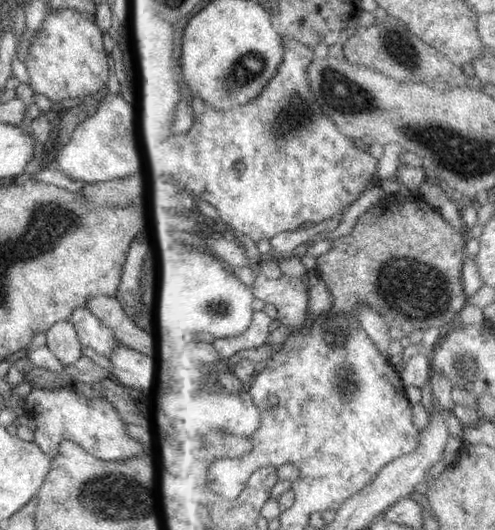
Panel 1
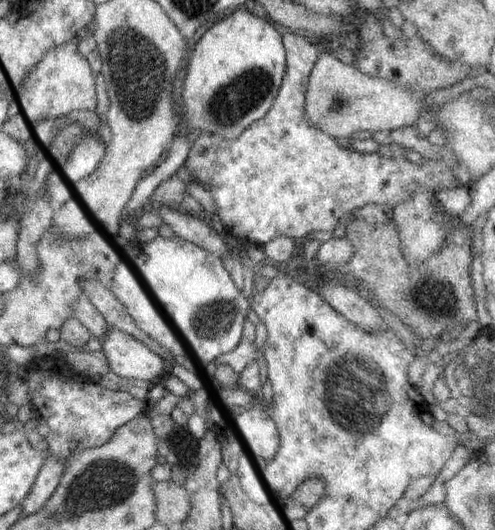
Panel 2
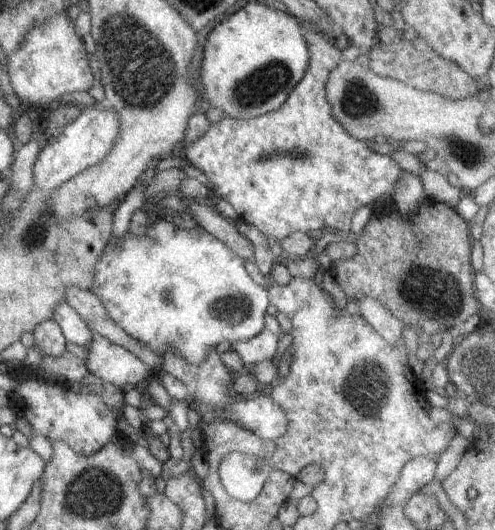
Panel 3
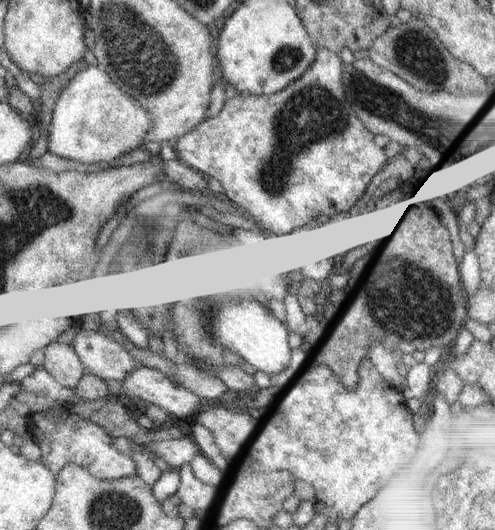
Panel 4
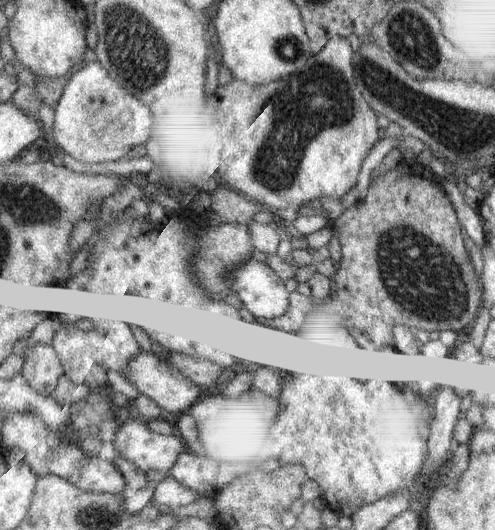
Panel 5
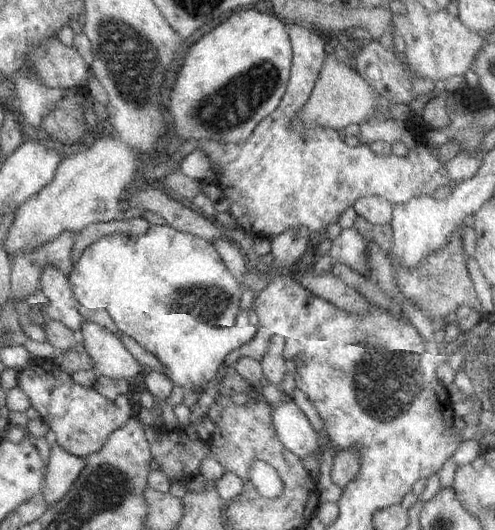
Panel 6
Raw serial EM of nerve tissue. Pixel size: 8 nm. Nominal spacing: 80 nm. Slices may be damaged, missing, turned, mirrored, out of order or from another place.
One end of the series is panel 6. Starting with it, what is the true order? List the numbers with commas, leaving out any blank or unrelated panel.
6, 2, 3, 1, 4, 5

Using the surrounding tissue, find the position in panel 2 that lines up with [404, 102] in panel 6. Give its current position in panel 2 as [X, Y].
[419, 98]

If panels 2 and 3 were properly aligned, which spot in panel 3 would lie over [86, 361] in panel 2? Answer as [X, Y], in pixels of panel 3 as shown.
[62, 363]

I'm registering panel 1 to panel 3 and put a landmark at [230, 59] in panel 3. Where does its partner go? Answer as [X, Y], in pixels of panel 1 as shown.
[202, 52]

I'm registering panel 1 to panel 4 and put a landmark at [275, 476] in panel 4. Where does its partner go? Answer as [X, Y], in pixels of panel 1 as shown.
[265, 467]

